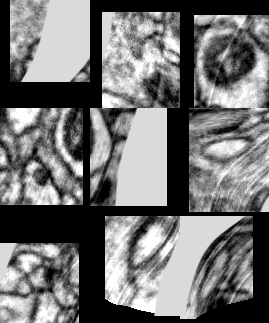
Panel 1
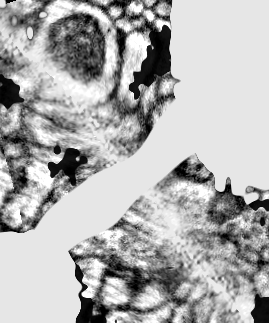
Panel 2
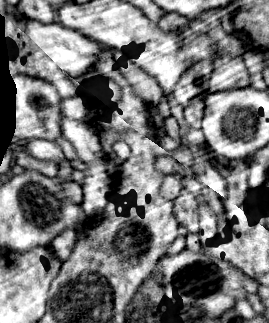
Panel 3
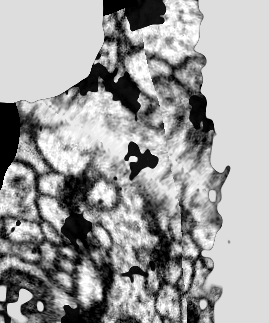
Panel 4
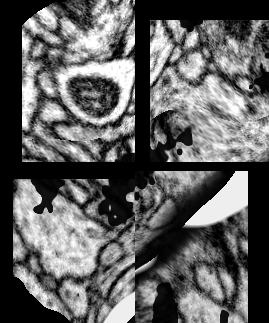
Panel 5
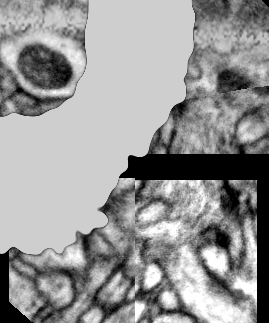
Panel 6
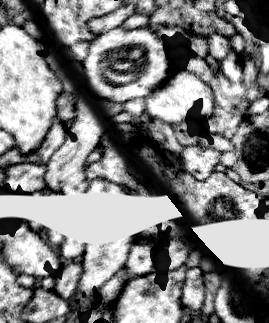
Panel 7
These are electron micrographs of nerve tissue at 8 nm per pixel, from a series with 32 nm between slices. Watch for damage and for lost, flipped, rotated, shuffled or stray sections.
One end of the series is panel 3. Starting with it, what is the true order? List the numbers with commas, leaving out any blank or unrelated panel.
3, 4, 7, 2, 6, 1, 5

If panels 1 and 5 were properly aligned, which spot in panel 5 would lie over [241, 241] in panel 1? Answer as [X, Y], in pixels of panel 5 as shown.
[239, 221]

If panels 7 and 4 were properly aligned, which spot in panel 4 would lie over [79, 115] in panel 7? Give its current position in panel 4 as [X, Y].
[154, 136]

